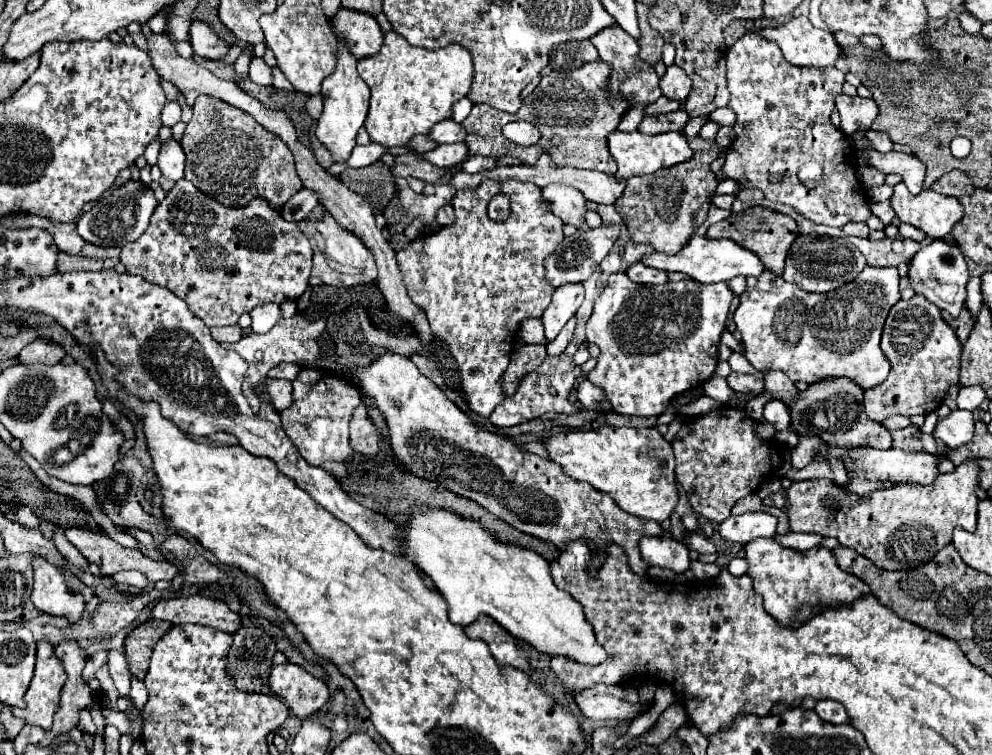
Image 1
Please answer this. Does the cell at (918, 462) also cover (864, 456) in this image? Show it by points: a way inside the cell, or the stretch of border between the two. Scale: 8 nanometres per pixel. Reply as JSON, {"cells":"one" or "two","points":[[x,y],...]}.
{"cells":"one","points":[[890,465]]}

